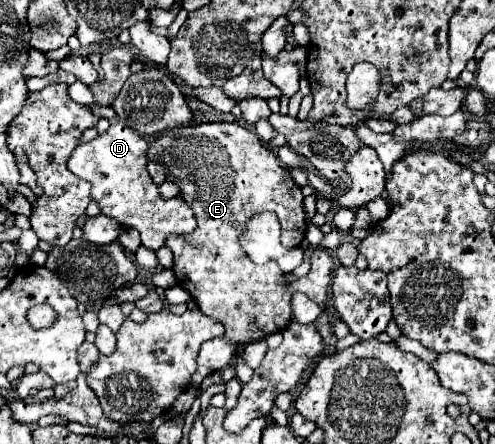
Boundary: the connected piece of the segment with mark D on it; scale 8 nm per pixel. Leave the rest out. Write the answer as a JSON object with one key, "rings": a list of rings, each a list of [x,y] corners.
{"rings":[[[112,122],[104,134],[78,144],[68,160],[70,172],[92,184],[92,200],[100,204],[102,214],[118,220],[122,226],[136,228],[142,246],[158,250],[170,234],[190,234],[196,228],[194,212],[182,196],[162,198],[160,188],[152,182],[144,164],[146,140],[122,122]]]}

